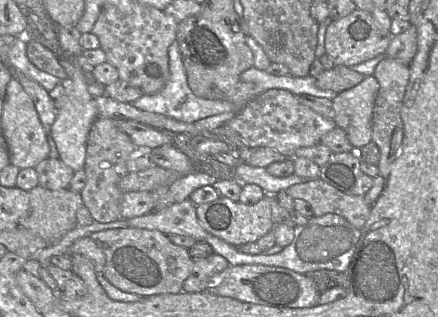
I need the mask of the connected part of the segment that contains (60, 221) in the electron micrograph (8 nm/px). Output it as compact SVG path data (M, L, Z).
M34 168L20 169L16 186L29 192L30 210L21 220L21 227L40 236L46 242L59 240L65 233L77 227L77 211L84 205L81 193L70 188L49 190L39 185L39 177Z

